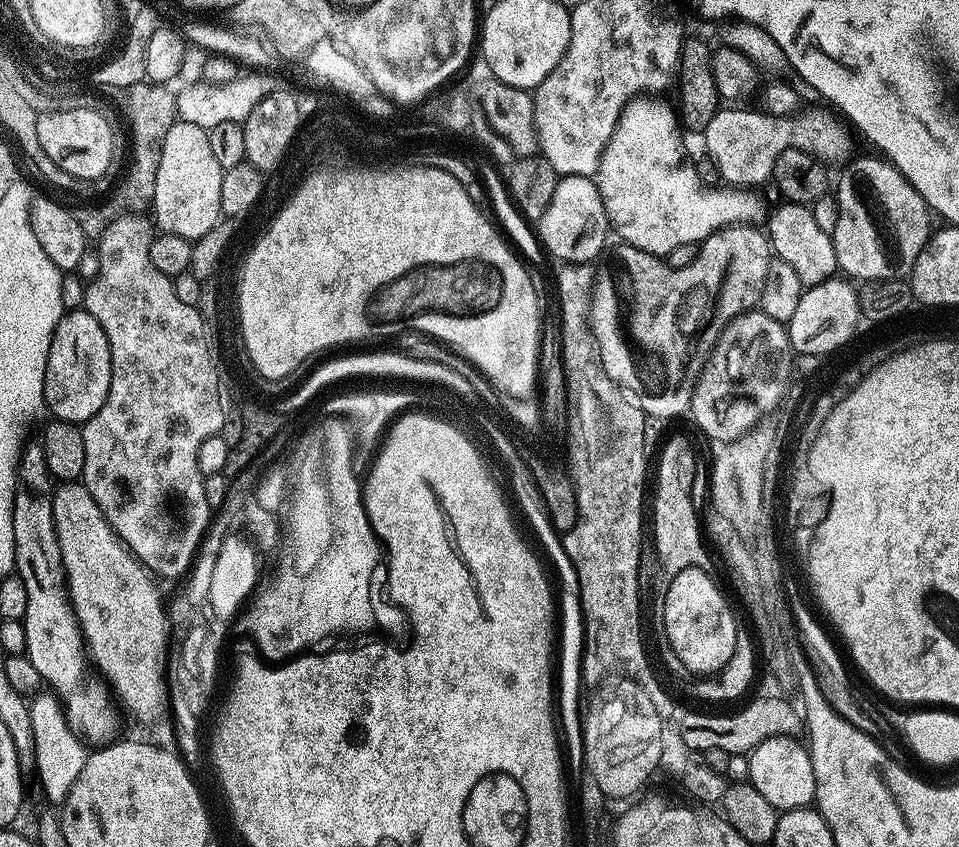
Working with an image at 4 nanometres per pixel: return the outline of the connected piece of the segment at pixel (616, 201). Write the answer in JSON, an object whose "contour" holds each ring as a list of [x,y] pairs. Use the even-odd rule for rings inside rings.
{"contour":[[[637,98],[629,101],[600,159],[600,169],[594,179],[606,206],[611,231],[615,235],[617,232],[621,236],[619,239],[625,244],[649,252],[652,256],[666,258],[676,246],[682,243],[699,245],[711,232],[727,228],[729,224],[763,225],[766,220],[766,207],[764,208],[763,198],[756,193],[759,191],[743,190],[736,186],[704,189],[699,174],[684,161],[677,113],[673,109],[671,112],[658,100],[660,99]]]}

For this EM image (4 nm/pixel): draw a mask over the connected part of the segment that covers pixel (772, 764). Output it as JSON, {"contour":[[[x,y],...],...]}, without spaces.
{"contour":[[[795,735],[766,738],[751,752],[747,753],[749,760],[749,778],[747,783],[752,784],[754,790],[758,790],[758,794],[762,794],[762,798],[766,798],[766,802],[770,802],[770,806],[785,812],[795,808],[807,808],[816,798],[816,783],[814,782],[812,759],[807,747],[801,741],[799,744],[796,739]]]}

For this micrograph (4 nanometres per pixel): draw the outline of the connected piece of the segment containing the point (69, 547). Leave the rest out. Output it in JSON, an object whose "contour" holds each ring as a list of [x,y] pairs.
{"contour":[[[64,482],[53,491],[52,505],[54,506],[54,526],[56,527],[56,537],[58,538],[58,546],[62,550],[62,562],[64,563],[64,573],[68,579],[68,600],[72,604],[72,613],[76,615],[76,621],[80,624],[80,634],[84,640],[84,646],[87,655],[96,663],[96,668],[102,675],[108,679],[107,687],[111,689],[118,699],[124,703],[124,708],[136,720],[156,720],[160,715],[165,714],[169,707],[168,698],[168,677],[166,675],[170,665],[170,652],[168,656],[168,638],[170,639],[170,627],[168,609],[166,600],[160,597],[161,585],[158,583],[157,577],[153,576],[143,562],[138,559],[132,552],[128,551],[128,547],[120,541],[120,536],[110,526],[110,522],[102,514],[102,510],[98,506],[98,502],[94,502],[94,498],[88,493],[87,488],[80,482]]]}

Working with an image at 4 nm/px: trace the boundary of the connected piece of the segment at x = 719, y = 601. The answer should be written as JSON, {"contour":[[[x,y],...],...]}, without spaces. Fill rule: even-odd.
{"contour":[[[687,568],[671,577],[662,592],[662,603],[664,602],[662,630],[668,635],[666,644],[673,648],[674,653],[684,663],[688,672],[704,672],[700,674],[719,673],[720,669],[726,666],[726,662],[730,662],[730,658],[734,654],[738,627],[738,621],[736,621],[735,614],[732,613],[731,606],[728,605],[727,598],[720,593],[719,586],[707,576],[708,574],[702,568]]]}

